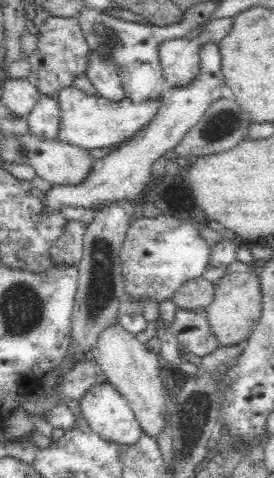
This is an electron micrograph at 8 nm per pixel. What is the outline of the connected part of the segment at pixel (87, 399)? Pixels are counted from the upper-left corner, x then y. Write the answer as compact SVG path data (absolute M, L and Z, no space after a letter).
M106 380L91 386L82 397L79 406L80 414L86 418L90 428L108 443L124 445L127 448L136 444L145 433L128 401Z

